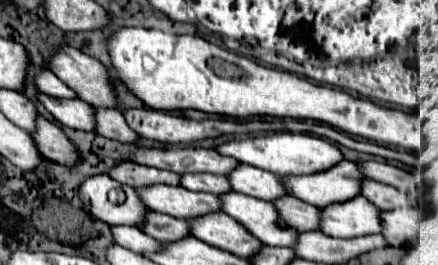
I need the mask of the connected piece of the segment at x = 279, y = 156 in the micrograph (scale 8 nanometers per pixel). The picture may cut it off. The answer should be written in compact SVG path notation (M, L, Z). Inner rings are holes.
M276 132L270 136L258 136L258 138L244 138L244 140L236 140L236 142L224 142L222 146L218 146L218 152L224 156L232 156L244 164L274 172L278 176L306 176L306 174L316 174L316 172L324 172L332 166L336 166L338 162L344 160L342 152L338 146L334 146L332 142L318 138L318 136L310 136L310 134L292 134L292 132Z

